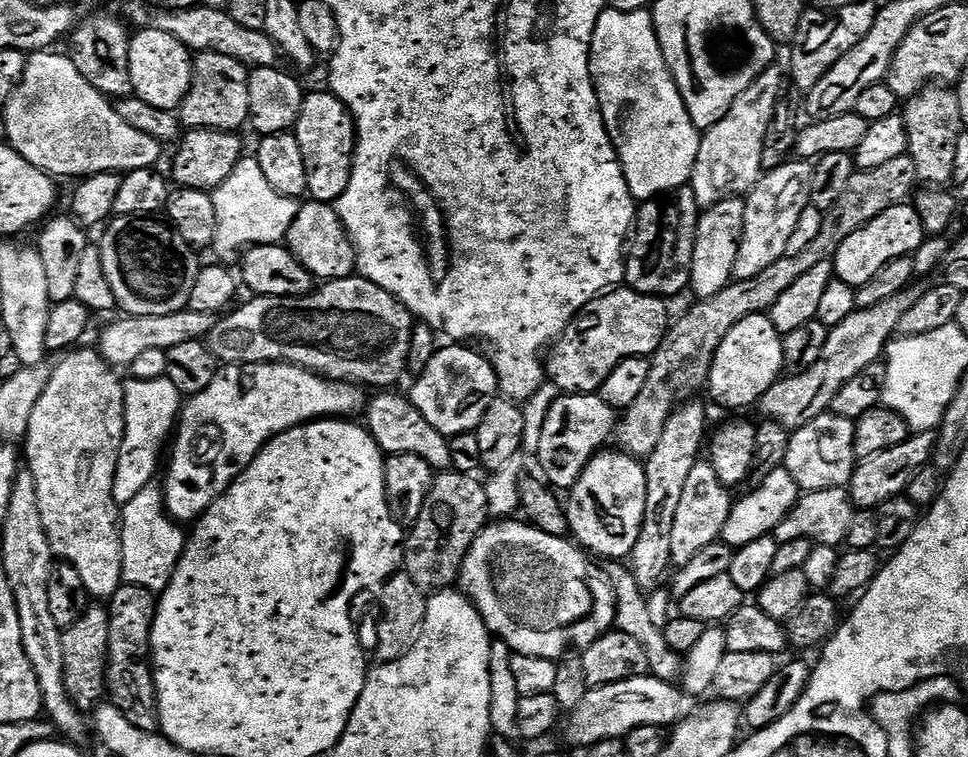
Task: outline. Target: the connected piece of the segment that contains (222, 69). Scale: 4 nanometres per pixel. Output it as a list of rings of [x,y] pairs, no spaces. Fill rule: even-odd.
[[[201,52],[193,61],[190,90],[178,109],[181,127],[194,129],[221,129],[224,132],[241,131],[249,123],[250,88],[249,68],[217,52]]]

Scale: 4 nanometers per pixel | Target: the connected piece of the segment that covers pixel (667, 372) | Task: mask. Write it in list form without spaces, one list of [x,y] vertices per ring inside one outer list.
[[[909,155],[894,158],[886,162],[886,166],[878,166],[878,170],[869,172],[856,171],[850,178],[850,186],[842,194],[840,203],[834,209],[836,220],[832,214],[825,215],[822,230],[806,250],[797,256],[784,256],[770,270],[762,270],[758,278],[736,280],[714,294],[710,299],[696,302],[696,305],[681,318],[673,323],[662,342],[662,346],[651,356],[650,378],[646,387],[638,396],[634,406],[623,409],[622,419],[618,424],[619,447],[630,456],[647,458],[662,439],[666,422],[676,411],[682,398],[688,398],[691,392],[696,392],[708,383],[708,375],[714,362],[714,354],[718,346],[722,346],[722,338],[742,322],[747,316],[758,316],[767,313],[768,309],[778,302],[785,290],[793,285],[802,274],[806,274],[818,262],[826,262],[835,257],[838,246],[854,234],[862,226],[866,226],[878,214],[882,214],[890,206],[905,203],[917,191],[916,167]]]

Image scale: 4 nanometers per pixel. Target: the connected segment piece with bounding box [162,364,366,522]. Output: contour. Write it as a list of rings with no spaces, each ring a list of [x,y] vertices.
[[[230,364],[221,367],[217,371],[214,382],[210,382],[210,386],[206,386],[206,390],[202,390],[202,394],[191,397],[183,405],[182,415],[178,421],[178,431],[174,436],[172,448],[172,461],[168,464],[168,482],[163,483],[164,489],[164,505],[168,508],[168,515],[177,522],[195,522],[203,516],[208,507],[213,504],[223,492],[234,483],[242,473],[249,468],[254,462],[254,458],[262,451],[262,449],[270,443],[278,434],[282,434],[291,428],[297,428],[300,424],[310,424],[314,420],[322,420],[325,418],[352,418],[355,412],[363,413],[366,408],[366,396],[364,400],[365,389],[363,387],[346,384],[342,380],[325,380],[322,376],[317,376],[315,372],[299,368],[297,364]]]

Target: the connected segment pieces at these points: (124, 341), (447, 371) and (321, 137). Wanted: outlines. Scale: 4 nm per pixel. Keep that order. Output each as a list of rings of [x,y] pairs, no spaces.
[[[187,307],[182,312],[174,314],[162,314],[161,316],[129,316],[125,315],[124,320],[116,320],[104,333],[100,336],[100,345],[98,351],[101,356],[108,362],[109,365],[117,366],[116,364],[124,364],[131,366],[134,358],[138,358],[146,350],[162,350],[167,352],[169,348],[179,346],[182,342],[194,342],[195,340],[204,340],[216,325],[217,314],[198,314],[198,310]]]
[[[472,346],[441,347],[430,358],[430,366],[421,376],[415,377],[416,384],[410,391],[410,399],[415,408],[420,411],[444,436],[449,438],[458,434],[475,432],[477,426],[486,418],[486,412],[497,400],[500,392],[500,382],[496,378],[496,369],[487,355],[479,356]]]
[[[331,90],[309,91],[302,102],[302,114],[294,135],[301,146],[305,159],[305,172],[308,175],[307,195],[323,204],[332,204],[350,186],[352,159],[356,157],[356,122],[350,111]]]

